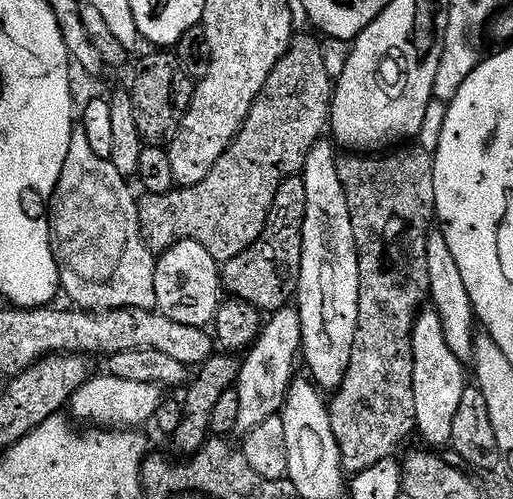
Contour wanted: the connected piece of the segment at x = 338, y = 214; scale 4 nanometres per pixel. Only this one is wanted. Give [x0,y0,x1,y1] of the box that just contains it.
[296,139,359,392]

